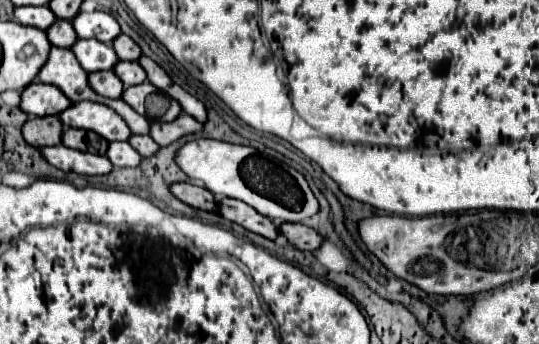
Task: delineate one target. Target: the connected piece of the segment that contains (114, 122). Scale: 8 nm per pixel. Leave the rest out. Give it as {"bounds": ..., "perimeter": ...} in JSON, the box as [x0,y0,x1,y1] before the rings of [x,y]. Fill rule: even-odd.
{"bounds":[59,102,131,142],"perimeter":[[[75,102],[59,118],[67,128],[91,130],[109,142],[129,140],[131,136],[127,122],[109,106],[97,102]]]}

